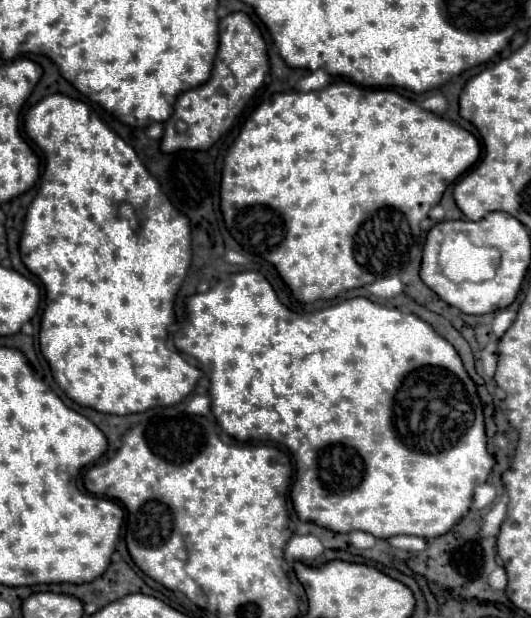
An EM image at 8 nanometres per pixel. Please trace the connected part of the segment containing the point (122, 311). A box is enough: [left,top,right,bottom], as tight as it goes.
[19,95,201,415]

